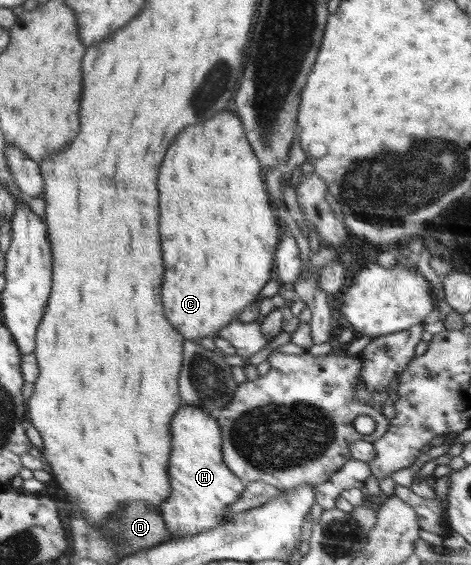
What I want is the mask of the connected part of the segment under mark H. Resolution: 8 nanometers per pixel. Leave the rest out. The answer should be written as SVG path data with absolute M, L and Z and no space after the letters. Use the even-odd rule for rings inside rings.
M180 403L178 411L172 417L170 425L170 463L168 463L168 480L170 480L170 495L161 503L160 512L164 518L169 532L173 534L173 539L190 538L224 526L228 520L225 518L225 509L238 500L242 491L244 491L244 482L224 464L222 456L222 441L220 425L217 417L214 417L208 411L196 405Z

